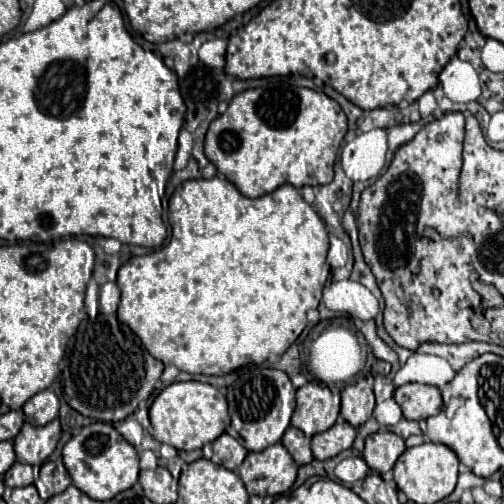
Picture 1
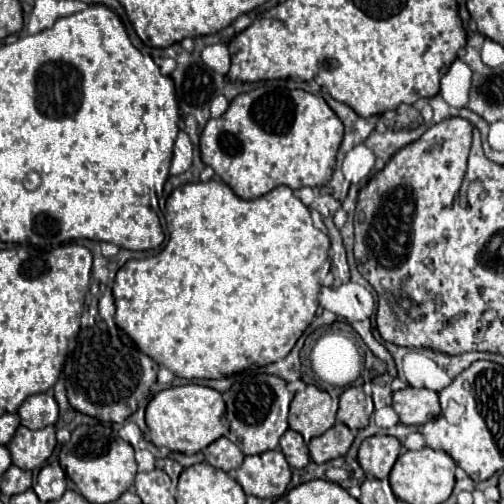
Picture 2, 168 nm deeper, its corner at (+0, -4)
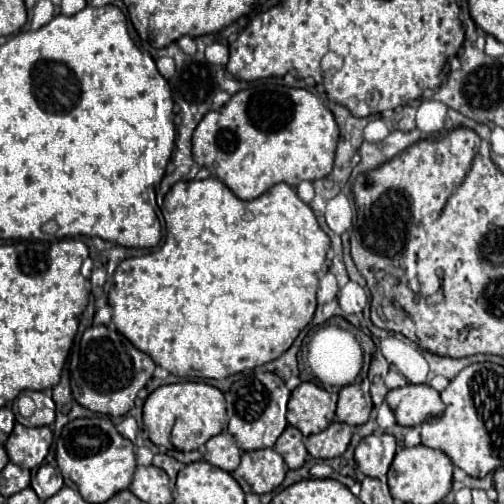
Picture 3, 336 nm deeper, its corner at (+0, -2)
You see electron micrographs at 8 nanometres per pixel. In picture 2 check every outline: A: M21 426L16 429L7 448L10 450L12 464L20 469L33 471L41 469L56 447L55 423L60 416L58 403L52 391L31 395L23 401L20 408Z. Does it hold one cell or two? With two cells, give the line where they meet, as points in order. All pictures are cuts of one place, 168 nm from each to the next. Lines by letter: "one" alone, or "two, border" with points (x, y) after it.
A: two, border (21, 426), (33, 429), (42, 428), (48, 424), (54, 426)

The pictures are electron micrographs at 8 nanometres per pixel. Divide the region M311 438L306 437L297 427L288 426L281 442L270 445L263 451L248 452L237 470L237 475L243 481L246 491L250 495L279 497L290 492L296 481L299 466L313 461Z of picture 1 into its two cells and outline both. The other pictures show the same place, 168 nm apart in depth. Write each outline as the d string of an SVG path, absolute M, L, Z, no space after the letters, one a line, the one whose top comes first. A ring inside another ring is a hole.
M288 426L281 442L290 453L292 460L299 466L306 465L315 459L311 448L311 438L306 437L297 427Z
M278 442L263 451L248 452L237 475L250 495L279 497L290 492L298 469L282 442Z

